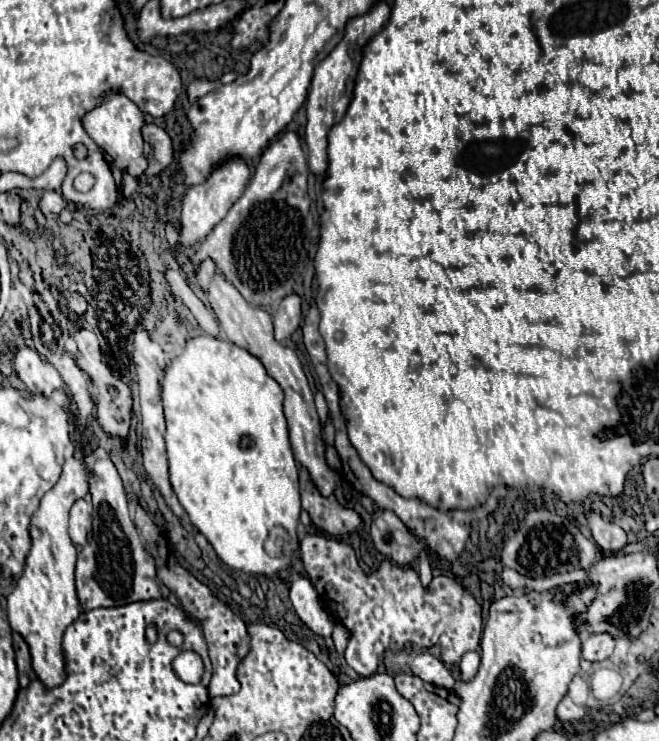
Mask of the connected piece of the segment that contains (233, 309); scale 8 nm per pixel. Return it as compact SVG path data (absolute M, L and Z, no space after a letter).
M206 259L198 267L196 281L202 289L208 291L206 297L210 301L210 305L212 305L226 337L232 343L236 343L238 347L242 347L242 349L250 351L254 357L258 357L262 361L266 373L282 387L282 391L284 391L284 415L286 415L286 421L288 421L294 459L296 459L298 465L306 467L306 471L310 475L310 481L316 485L320 495L324 495L324 497L334 495L334 491L342 485L342 481L340 481L340 475L334 473L324 461L324 441L322 441L322 431L320 431L320 421L318 421L318 415L316 415L316 407L314 407L314 395L310 391L304 369L298 361L298 355L290 347L286 347L286 345L282 345L274 339L270 315L266 311L250 307L244 301L244 297L238 293L238 289L214 271L212 259Z

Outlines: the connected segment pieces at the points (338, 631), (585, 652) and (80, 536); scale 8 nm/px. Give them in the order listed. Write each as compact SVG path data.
M336 625L336 627L334 627L332 641L334 641L334 645L336 645L336 651L342 655L344 649L346 649L346 643L348 643L348 633L346 633L346 629L344 629L342 625Z
M586 635L582 639L582 659L604 661L612 653L616 641L610 635Z
M78 499L70 509L70 539L76 545L84 545L88 531L92 529L92 505L86 499Z

